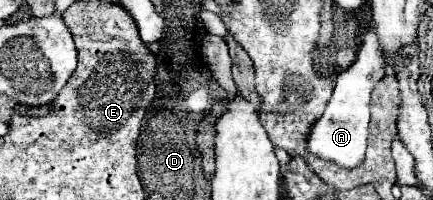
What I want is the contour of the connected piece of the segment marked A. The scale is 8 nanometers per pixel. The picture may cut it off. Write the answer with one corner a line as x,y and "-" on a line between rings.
369,27
363,45
357,53
355,63
345,69
339,75
337,87
333,91
331,101
327,103
327,109
323,117
311,127
311,135
307,139
307,149
323,159
331,159
341,167
353,169
357,167
365,157
367,147
367,125
369,125
369,101
373,87
385,77
387,69
383,69
383,53
379,53
379,41

